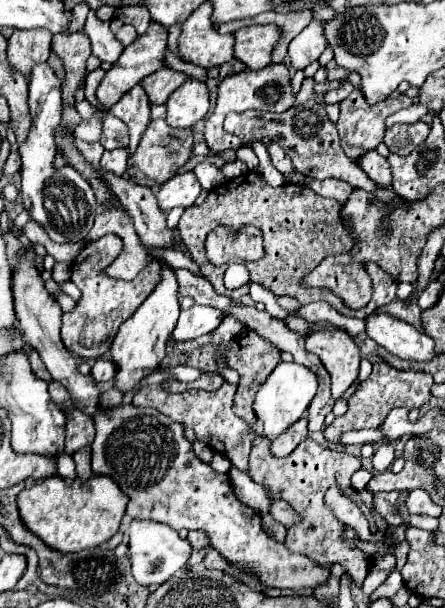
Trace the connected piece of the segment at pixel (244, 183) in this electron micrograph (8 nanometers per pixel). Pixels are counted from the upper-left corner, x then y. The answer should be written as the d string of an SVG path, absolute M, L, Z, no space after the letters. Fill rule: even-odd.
M248 171L248 173L242 174L230 182L220 185L220 187L212 189L208 199L200 207L188 207L184 211L184 215L180 217L180 223L178 223L184 249L198 263L202 275L214 285L214 289L220 295L228 295L230 291L224 285L226 267L216 267L216 265L208 263L208 259L204 255L204 239L216 225L228 225L228 227L256 225L258 229L262 229L266 257L256 261L256 263L246 263L246 269L250 273L250 281L264 285L274 295L296 297L302 305L312 303L312 301L326 301L338 313L342 313L346 317L360 317L360 319L368 317L376 307L388 305L396 299L398 281L392 279L376 263L366 263L366 271L374 283L374 295L372 295L372 301L364 309L346 307L344 301L328 289L302 287L300 285L304 275L308 275L315 269L324 257L348 253L354 245L350 233L346 231L346 227L342 225L342 219L340 219L340 203L336 199L320 197L308 185L286 183L282 187L270 187L258 177L258 173Z

